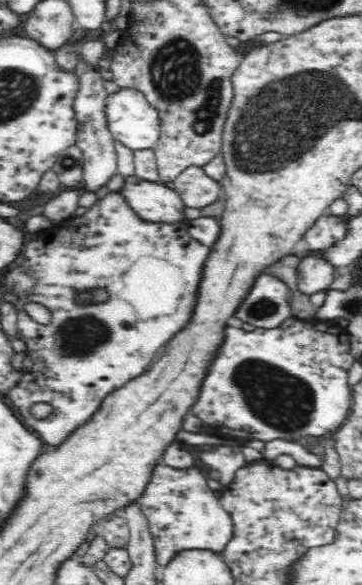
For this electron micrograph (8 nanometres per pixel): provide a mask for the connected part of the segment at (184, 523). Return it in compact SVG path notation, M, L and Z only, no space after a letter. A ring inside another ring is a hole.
M157 465L149 487L144 489L136 503L149 526L156 562L160 568L171 562L180 551L211 550L219 554L234 532L232 517L221 507L221 503L217 503L215 493L207 487L205 477L195 467L181 471L167 465Z

